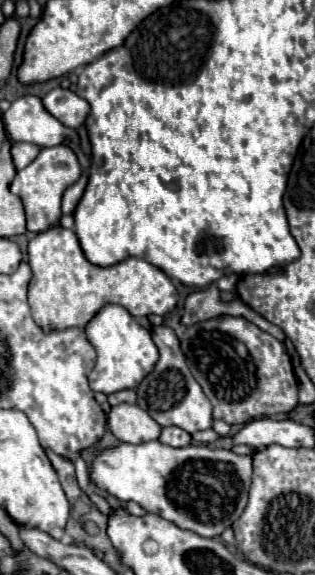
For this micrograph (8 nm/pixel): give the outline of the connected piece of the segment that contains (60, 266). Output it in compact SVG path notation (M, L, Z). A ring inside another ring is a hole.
M55 225L43 233L37 233L27 247L27 255L29 255L29 265L33 271L33 279L29 283L29 305L31 305L31 313L35 323L43 329L43 331L61 331L61 329L69 329L69 327L85 327L93 315L97 315L97 311L109 303L113 305L121 305L125 307L133 317L145 317L145 315L165 315L169 311L175 309L177 305L177 289L171 283L171 279L157 267L153 267L151 263L147 263L141 257L127 257L125 261L111 265L111 267L97 267L93 263L89 263L81 251L81 245L77 241L77 235L69 229L63 229L61 225Z

